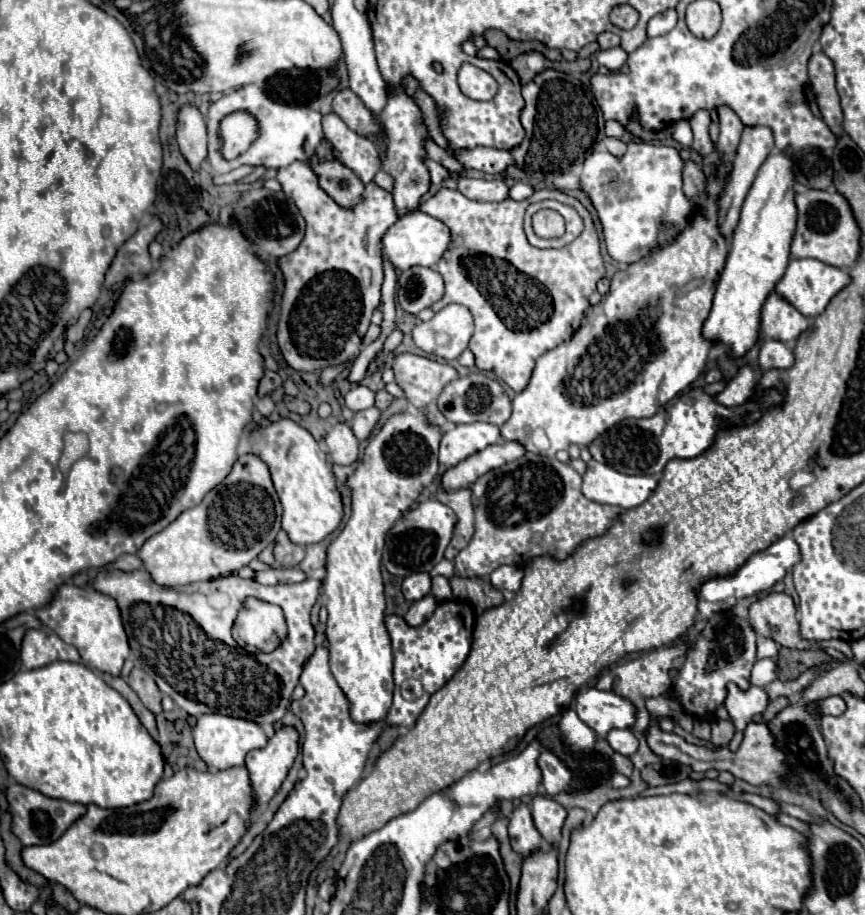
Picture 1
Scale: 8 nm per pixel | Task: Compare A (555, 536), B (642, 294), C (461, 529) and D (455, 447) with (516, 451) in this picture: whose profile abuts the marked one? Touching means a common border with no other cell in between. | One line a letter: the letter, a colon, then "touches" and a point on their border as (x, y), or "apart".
A: touches (497, 467)
B: touches (517, 442)
C: touches (452, 490)
D: touches (475, 453)

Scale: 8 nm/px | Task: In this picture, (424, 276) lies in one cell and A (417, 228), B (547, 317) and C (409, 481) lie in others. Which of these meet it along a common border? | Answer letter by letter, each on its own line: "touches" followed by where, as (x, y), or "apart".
A: touches (415, 266)
B: touches (443, 283)
C: apart

